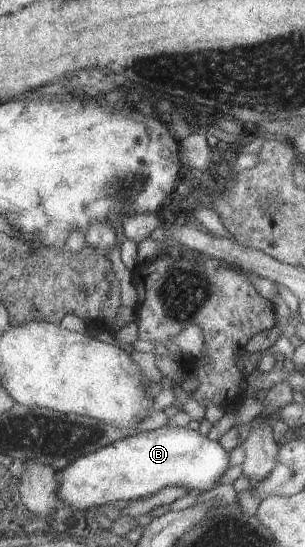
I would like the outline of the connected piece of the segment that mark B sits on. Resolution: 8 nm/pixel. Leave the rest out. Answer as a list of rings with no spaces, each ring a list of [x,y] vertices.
[[[165,425],[137,432],[70,463],[58,474],[58,497],[72,511],[83,511],[118,499],[131,502],[167,486],[181,485],[199,493],[211,488],[228,468],[228,454],[218,441],[207,439],[204,429]]]

